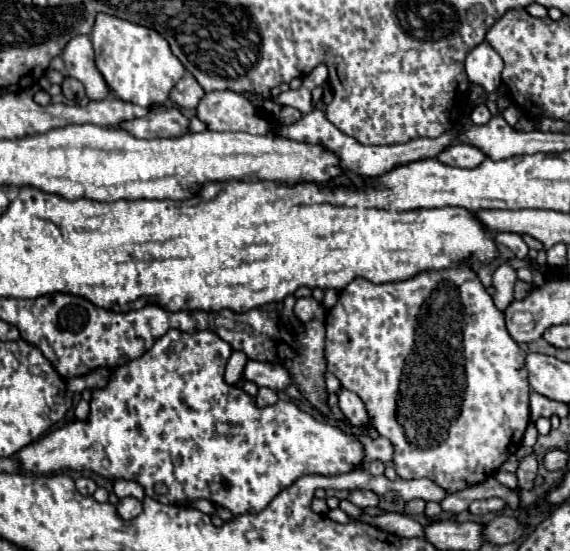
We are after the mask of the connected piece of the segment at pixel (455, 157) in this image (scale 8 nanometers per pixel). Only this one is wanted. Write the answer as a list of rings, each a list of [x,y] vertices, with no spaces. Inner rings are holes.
[[[450,145],[444,151],[440,151],[436,155],[436,159],[444,165],[452,165],[452,167],[476,167],[480,165],[480,161],[484,161],[484,153],[480,153],[480,149],[472,147],[472,145]]]

